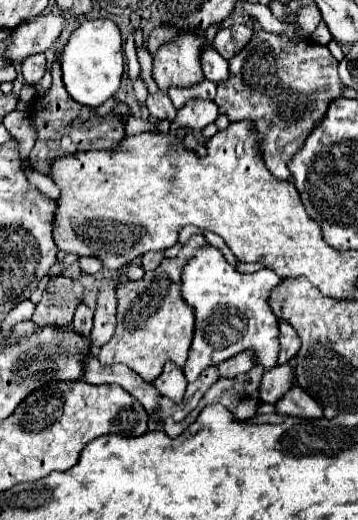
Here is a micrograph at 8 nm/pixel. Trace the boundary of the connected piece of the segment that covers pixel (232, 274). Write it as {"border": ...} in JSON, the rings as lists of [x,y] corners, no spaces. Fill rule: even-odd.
{"border":[[[206,243],[184,265],[180,295],[194,309],[194,339],[184,375],[188,381],[210,365],[218,365],[246,349],[254,351],[264,369],[276,367],[278,361],[278,319],[268,305],[268,297],[276,285],[282,283],[272,269],[260,269],[252,275],[238,273],[210,243]]]}

